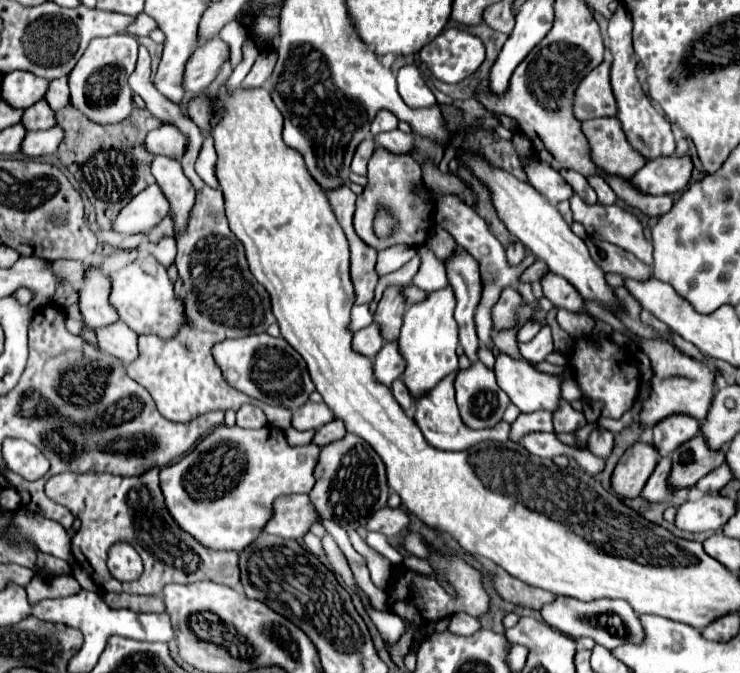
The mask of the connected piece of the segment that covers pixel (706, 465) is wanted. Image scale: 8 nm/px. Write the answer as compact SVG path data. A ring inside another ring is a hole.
M702 434L678 446L672 454L672 488L694 486L704 474L724 462L724 450L712 450Z

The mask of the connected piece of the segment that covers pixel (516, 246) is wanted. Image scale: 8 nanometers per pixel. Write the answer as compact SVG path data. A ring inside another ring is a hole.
M520 242L508 244L508 248L506 248L506 258L508 258L508 262L514 264L514 266L520 264L522 258L524 258L524 246L522 246Z

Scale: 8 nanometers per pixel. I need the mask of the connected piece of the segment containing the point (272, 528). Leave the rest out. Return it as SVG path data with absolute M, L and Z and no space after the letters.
M292 494L276 500L276 518L264 528L266 534L280 536L284 540L298 540L310 532L312 524L322 522L320 512L310 502L308 494Z

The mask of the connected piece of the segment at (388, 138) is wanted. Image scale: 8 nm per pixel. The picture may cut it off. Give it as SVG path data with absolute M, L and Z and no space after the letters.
M390 130L384 134L378 134L374 138L380 146L388 148L394 154L412 154L416 150L416 140L412 134L404 134L400 130Z

